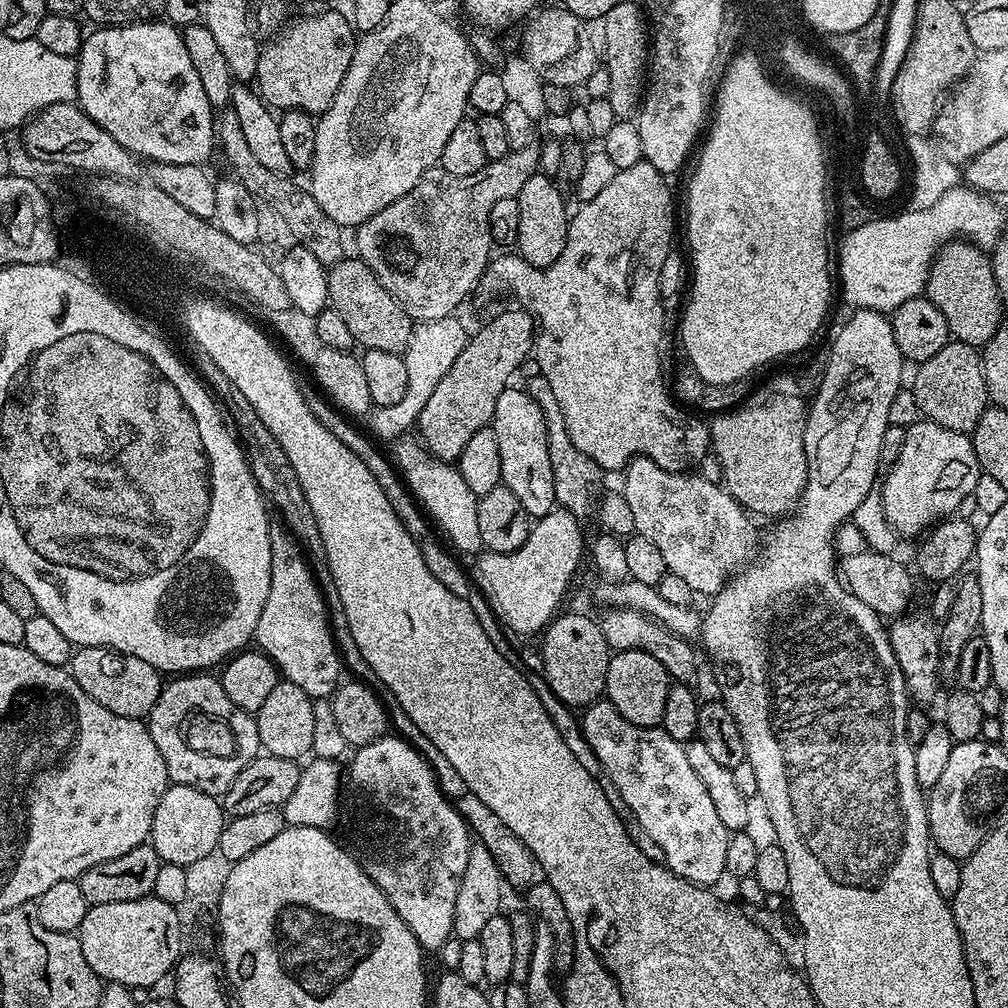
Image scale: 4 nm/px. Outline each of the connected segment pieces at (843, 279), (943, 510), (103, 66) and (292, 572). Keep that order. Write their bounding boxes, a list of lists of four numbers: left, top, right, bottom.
[[838,186,1004,314],[878,418,982,537],[76,22,214,165],[255,522,342,697]]

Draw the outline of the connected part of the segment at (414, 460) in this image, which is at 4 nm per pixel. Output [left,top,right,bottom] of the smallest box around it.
[395,439,484,553]

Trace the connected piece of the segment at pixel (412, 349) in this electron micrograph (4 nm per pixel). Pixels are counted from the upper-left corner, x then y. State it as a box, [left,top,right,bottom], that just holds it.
[371,315,468,441]

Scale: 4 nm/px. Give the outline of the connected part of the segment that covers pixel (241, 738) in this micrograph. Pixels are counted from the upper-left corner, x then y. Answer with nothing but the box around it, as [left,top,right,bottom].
[146,674,261,798]

